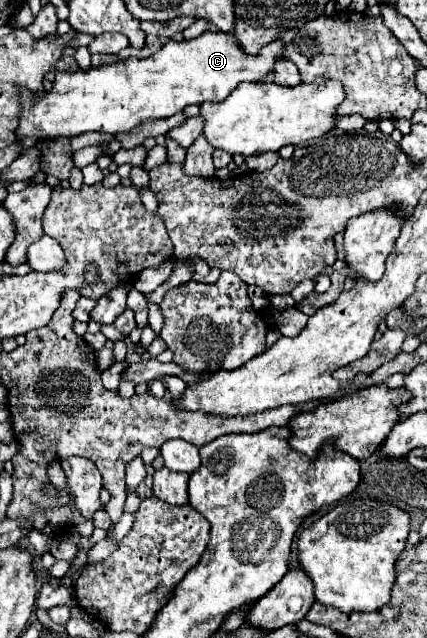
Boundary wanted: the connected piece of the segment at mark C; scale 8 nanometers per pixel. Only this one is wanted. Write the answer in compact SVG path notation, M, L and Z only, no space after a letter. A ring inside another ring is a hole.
M204 33L190 41L168 41L156 55L148 59L126 57L116 63L92 67L76 73L60 71L52 89L40 99L28 89L20 91L20 117L16 139L56 139L76 137L88 131L124 133L146 119L172 117L188 105L204 101L224 101L242 81L260 81L272 71L272 63L280 59L280 41L262 47L258 57L246 55L230 33Z

